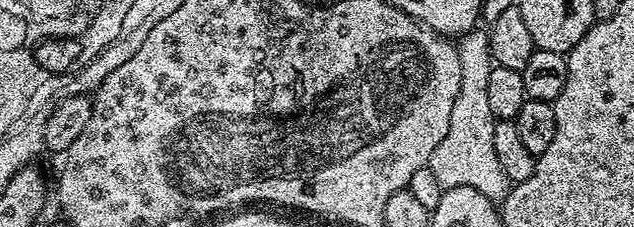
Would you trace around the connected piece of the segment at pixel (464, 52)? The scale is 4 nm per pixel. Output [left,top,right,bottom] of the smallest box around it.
[429,29,511,204]

